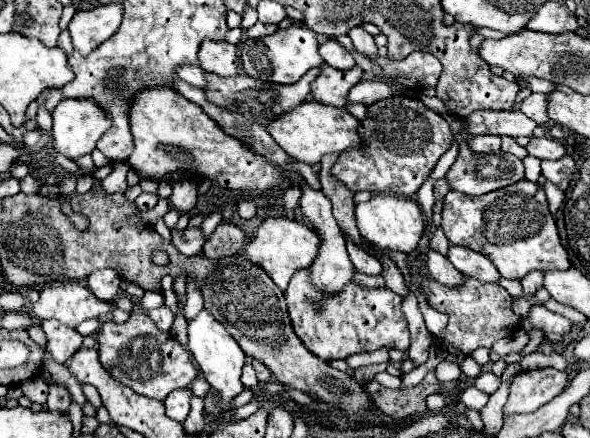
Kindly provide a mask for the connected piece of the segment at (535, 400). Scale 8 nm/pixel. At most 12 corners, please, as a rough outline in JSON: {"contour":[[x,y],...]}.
{"contour":[[556,368],[514,376],[504,414],[534,412],[568,386]]}

